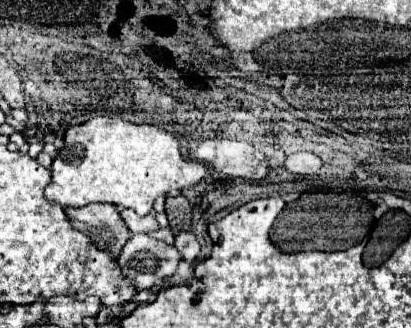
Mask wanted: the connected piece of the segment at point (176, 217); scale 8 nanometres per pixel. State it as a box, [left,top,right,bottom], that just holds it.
[165,196,191,234]

